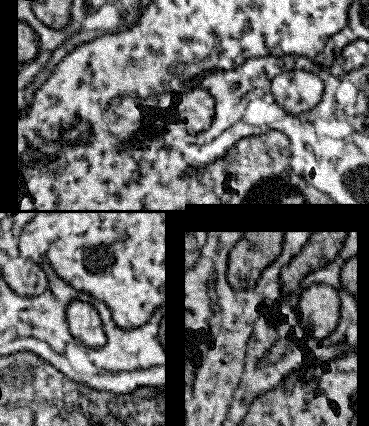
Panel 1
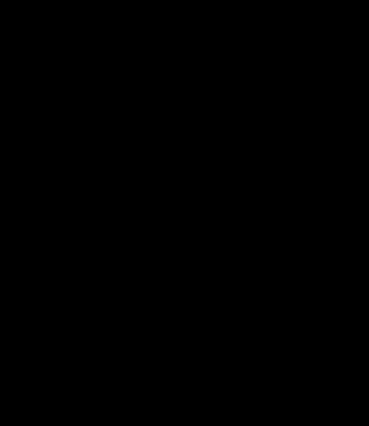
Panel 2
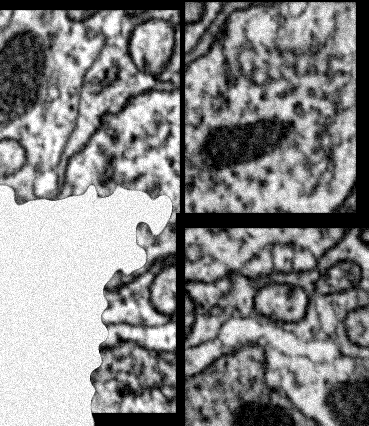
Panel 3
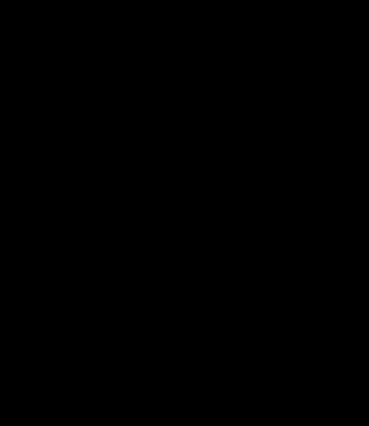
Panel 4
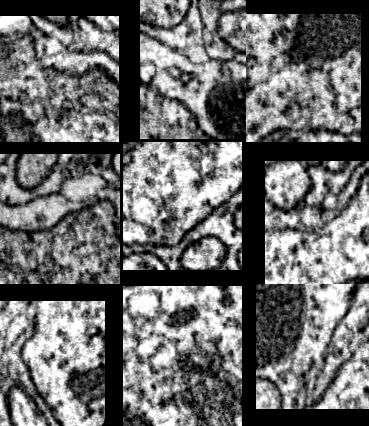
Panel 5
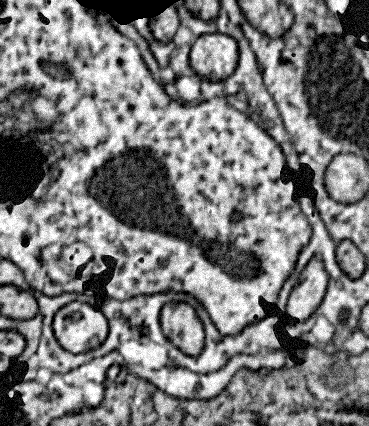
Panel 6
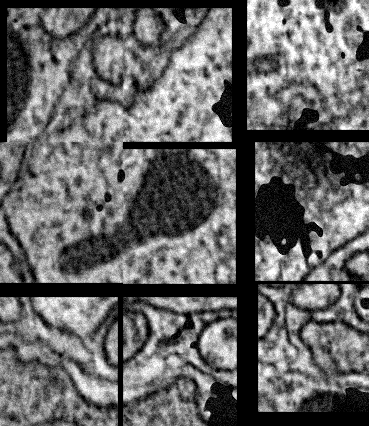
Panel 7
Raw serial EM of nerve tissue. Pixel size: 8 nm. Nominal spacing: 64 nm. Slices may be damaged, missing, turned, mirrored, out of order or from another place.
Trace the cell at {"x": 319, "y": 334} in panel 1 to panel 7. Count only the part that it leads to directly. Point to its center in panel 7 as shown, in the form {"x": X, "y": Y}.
{"x": 116, "y": 59}

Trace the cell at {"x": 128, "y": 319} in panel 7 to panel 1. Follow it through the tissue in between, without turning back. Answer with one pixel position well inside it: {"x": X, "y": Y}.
{"x": 197, "y": 109}

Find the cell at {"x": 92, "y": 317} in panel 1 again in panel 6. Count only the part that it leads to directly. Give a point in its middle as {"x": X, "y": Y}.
{"x": 303, "y": 300}

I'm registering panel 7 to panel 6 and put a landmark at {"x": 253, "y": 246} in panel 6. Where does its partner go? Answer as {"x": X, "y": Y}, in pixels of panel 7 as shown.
{"x": 65, "y": 241}

